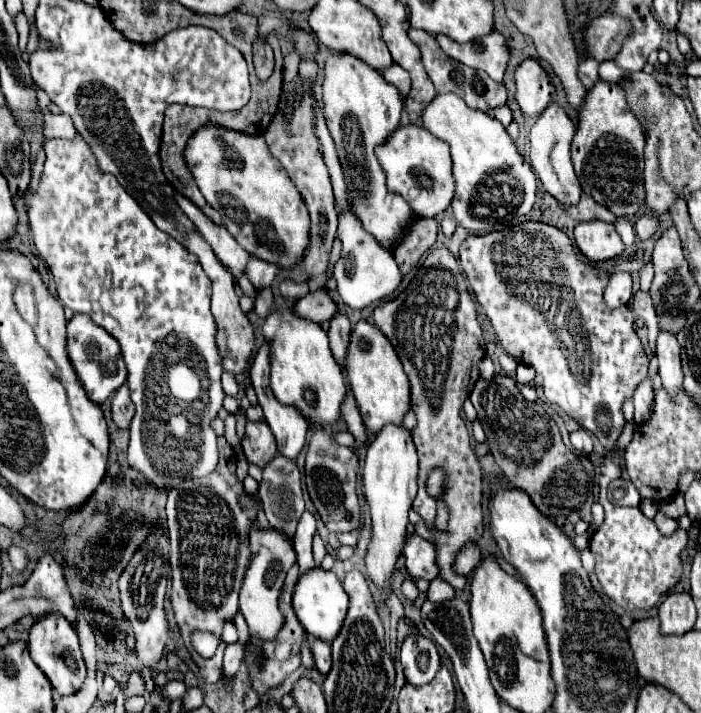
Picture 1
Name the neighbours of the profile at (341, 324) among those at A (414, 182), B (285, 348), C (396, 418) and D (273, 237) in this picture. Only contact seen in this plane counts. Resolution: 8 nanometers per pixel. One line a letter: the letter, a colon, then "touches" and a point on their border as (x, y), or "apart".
A: apart
B: touches (331, 352)
C: touches (348, 346)
D: apart

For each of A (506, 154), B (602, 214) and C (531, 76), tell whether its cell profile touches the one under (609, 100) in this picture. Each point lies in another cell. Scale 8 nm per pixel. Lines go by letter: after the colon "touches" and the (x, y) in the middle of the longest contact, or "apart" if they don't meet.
A: apart
B: touches (599, 203)
C: apart

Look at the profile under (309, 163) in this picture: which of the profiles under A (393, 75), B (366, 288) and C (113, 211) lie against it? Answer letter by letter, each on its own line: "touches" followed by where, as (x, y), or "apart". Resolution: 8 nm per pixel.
A: apart
B: touches (337, 224)
C: apart

